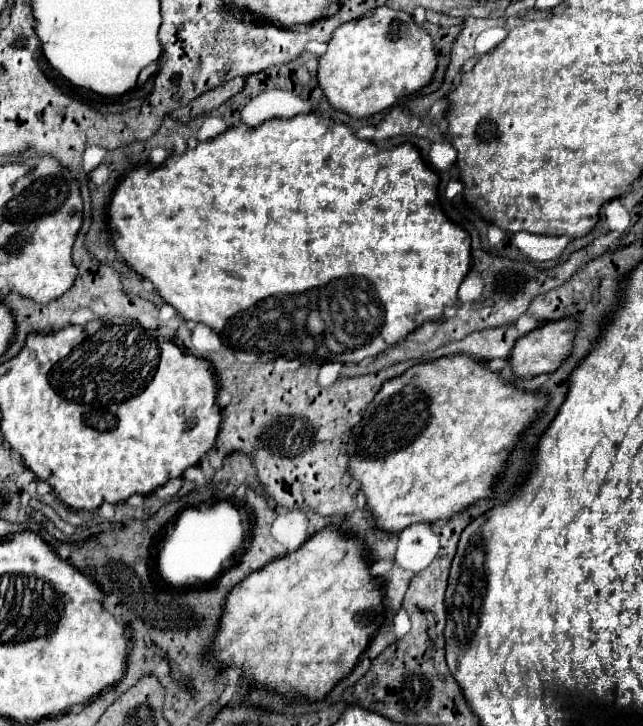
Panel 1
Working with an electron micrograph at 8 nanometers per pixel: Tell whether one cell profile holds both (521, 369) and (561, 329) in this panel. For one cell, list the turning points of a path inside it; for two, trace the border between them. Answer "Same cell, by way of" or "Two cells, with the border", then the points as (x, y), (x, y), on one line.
Same cell, by way of (530, 360)

